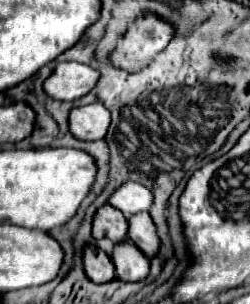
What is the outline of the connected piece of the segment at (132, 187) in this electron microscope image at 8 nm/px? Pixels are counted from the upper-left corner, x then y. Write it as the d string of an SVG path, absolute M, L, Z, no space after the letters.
M123 182L109 198L109 204L119 208L125 216L131 216L137 212L149 212L151 202L153 202L151 190L135 182Z

